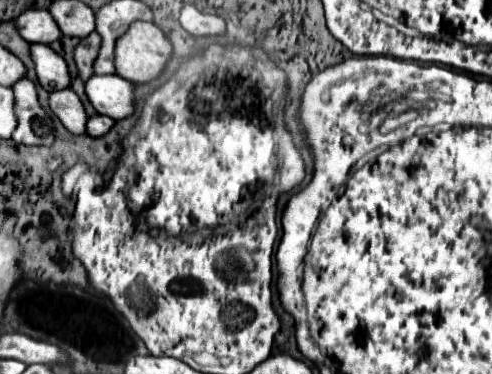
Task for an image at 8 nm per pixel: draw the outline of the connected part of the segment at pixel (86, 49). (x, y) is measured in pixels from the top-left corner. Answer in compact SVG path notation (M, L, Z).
M91 33L75 49L75 63L83 81L87 81L93 75L93 59L97 59L99 45L101 45L101 37L97 33Z

